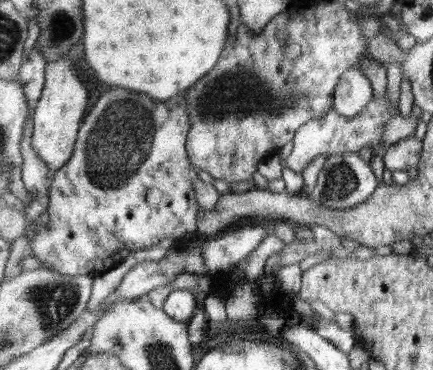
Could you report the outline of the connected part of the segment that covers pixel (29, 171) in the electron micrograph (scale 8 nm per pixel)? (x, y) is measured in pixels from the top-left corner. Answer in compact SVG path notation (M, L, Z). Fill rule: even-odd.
M34 45L34 49L26 55L26 59L22 61L20 67L20 75L16 77L16 81L22 85L24 89L24 97L26 97L26 105L28 105L28 117L24 121L22 127L22 137L20 137L20 155L22 155L22 169L20 169L20 181L26 187L28 193L42 197L48 193L48 169L42 161L38 161L38 155L34 153L34 147L30 147L32 141L32 117L34 117L34 107L42 95L44 83L46 83L46 61L42 57L42 53L38 51L38 45Z

